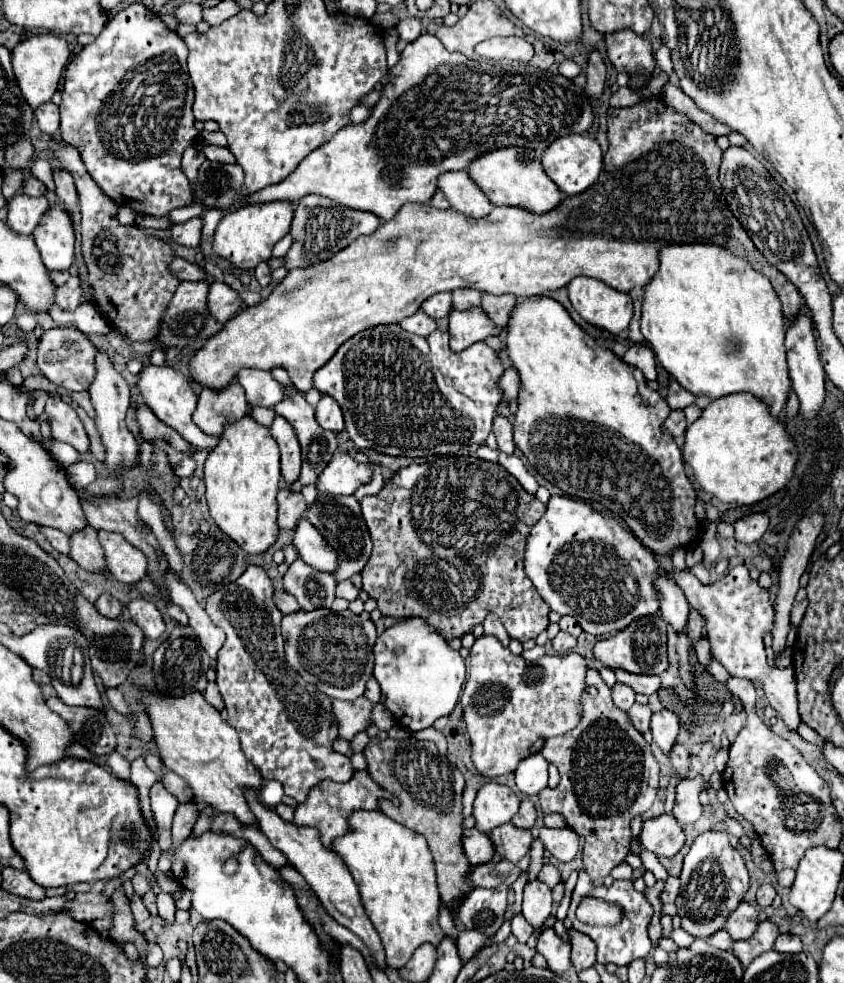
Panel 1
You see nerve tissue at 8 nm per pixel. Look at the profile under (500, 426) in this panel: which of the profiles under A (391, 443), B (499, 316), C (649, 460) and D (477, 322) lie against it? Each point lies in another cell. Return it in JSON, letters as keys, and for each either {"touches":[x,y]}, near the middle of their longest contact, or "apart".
{"A":{"touches":[492,422]},"B":"apart","C":{"touches":[513,433]},"D":"apart"}

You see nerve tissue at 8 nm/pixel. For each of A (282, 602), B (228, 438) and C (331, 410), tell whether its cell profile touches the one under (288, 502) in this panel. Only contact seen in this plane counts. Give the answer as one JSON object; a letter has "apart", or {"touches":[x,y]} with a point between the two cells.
{"A":"apart","B":{"touches":[277,509]},"C":"apart"}

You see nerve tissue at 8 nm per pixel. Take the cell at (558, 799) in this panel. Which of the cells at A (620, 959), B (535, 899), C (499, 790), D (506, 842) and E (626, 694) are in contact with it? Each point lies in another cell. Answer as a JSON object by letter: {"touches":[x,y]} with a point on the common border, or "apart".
{"A":{"touches":[588,874]},"B":"apart","C":"apart","D":"apart","E":{"touches":[614,702]}}

